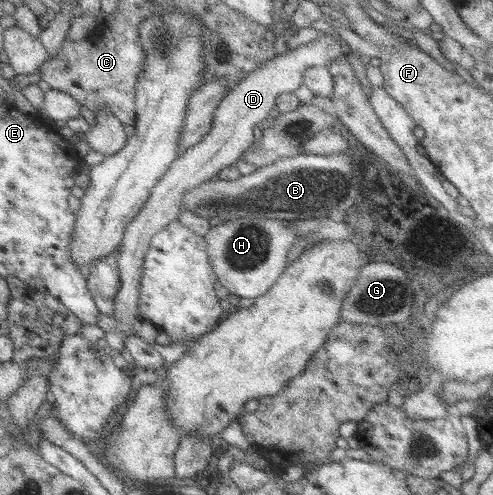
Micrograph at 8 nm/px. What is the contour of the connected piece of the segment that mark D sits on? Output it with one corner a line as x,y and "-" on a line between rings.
326,31
311,42
297,48
286,50
259,65
243,77
217,104
213,110
209,130
201,140
177,156
160,176
151,190
143,207
133,216
123,232
122,242
117,252
117,275
119,284
113,297
112,318
115,318
117,330
105,332
100,345
120,353
125,347
123,341
130,336
129,329
136,328
139,281
141,280
142,262
149,246
149,240
163,230
169,222
179,215
179,202
185,190
191,190
204,181
216,176
219,170
234,165
236,160
248,149
253,141
253,126
265,125
272,118
274,100
278,94
293,92
302,84
302,74
312,66
326,67
330,62
342,56
341,47
331,31

